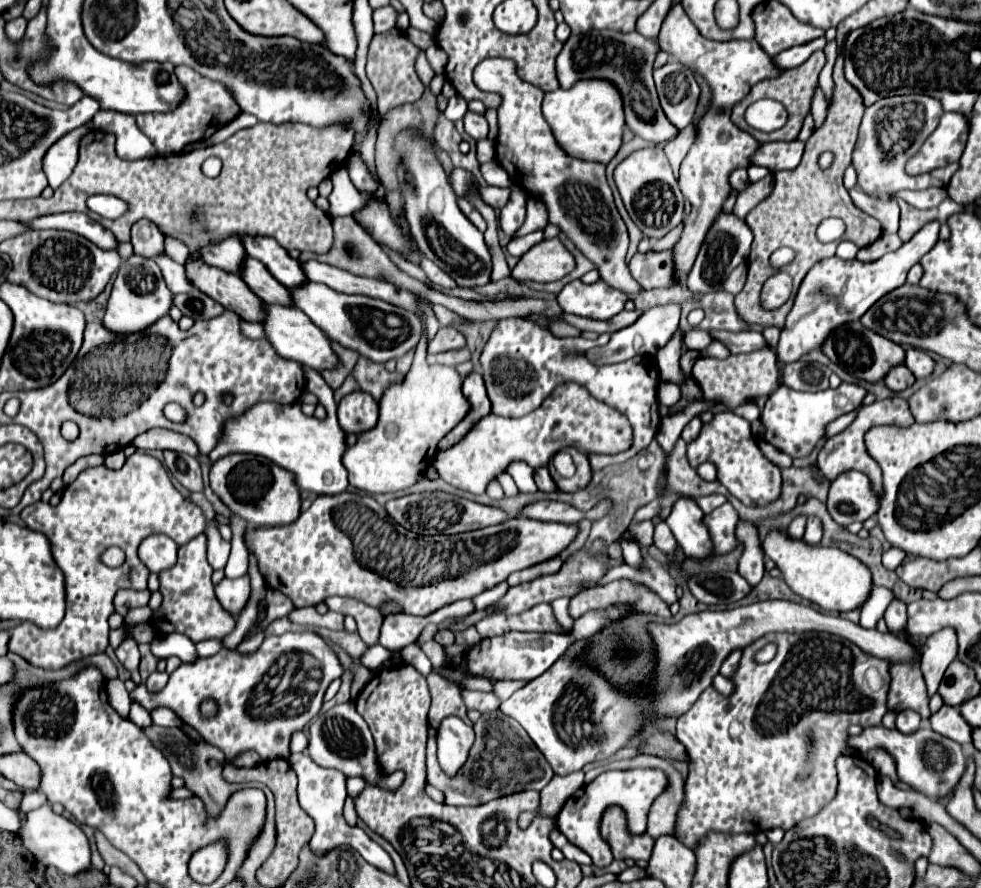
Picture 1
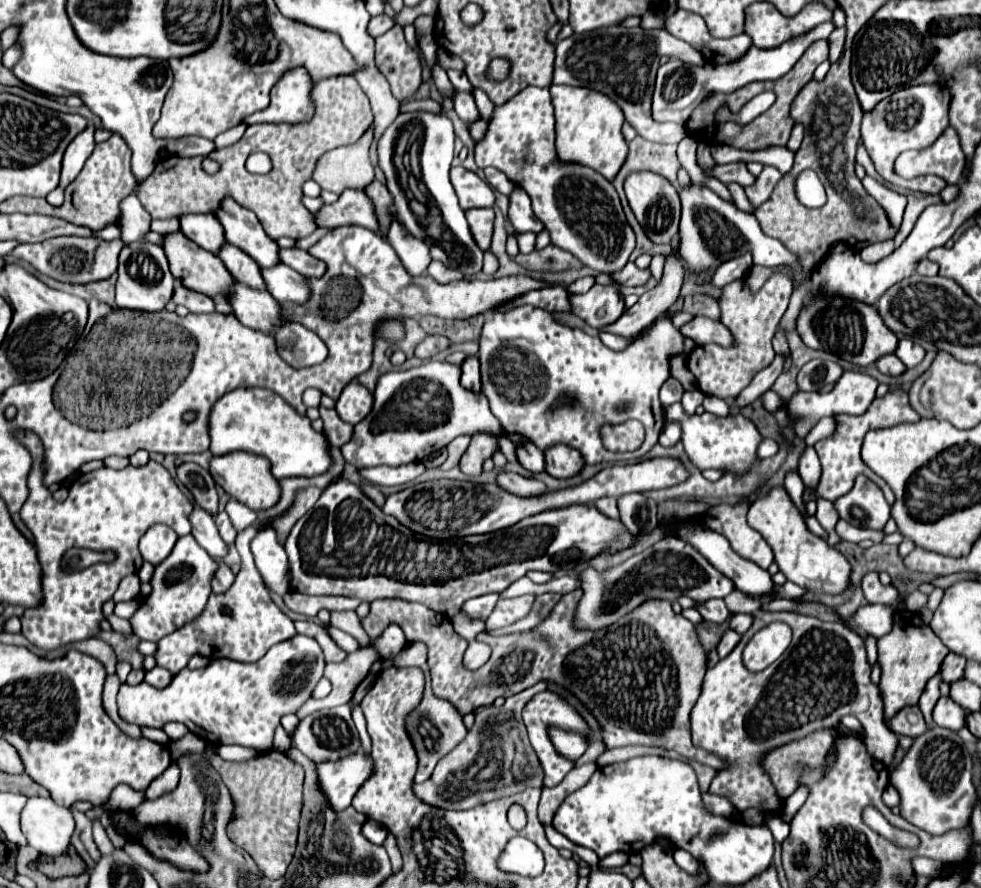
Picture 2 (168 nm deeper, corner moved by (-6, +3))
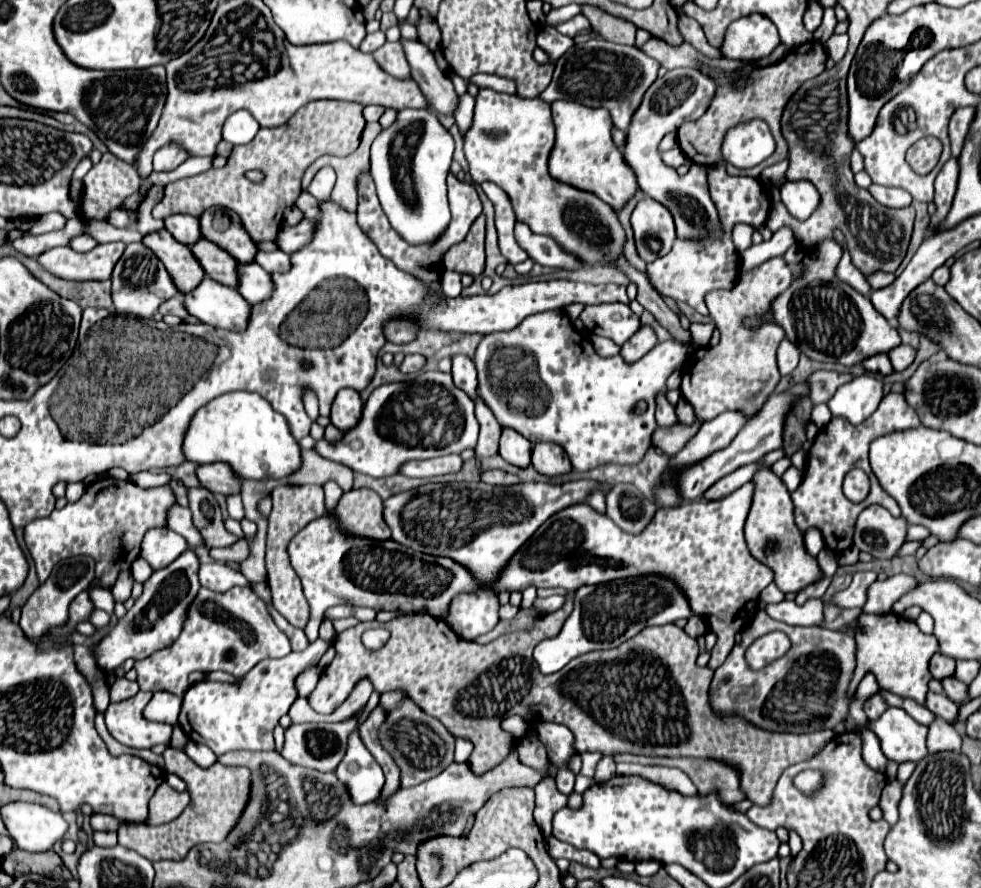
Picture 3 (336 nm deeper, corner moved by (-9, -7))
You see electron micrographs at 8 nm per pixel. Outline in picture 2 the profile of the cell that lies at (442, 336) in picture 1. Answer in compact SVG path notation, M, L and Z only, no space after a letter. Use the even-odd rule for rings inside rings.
M434 334L434 336L426 336L418 346L416 346L416 356L426 360L426 358L432 358L444 350L448 350L452 346L450 338L448 336L440 336L440 334Z

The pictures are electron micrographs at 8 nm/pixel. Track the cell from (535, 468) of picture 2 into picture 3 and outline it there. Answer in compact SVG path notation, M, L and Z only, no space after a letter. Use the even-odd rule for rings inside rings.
M503 428L499 438L499 454L509 464L527 468L531 464L531 442L525 440L519 432L513 432L511 428Z

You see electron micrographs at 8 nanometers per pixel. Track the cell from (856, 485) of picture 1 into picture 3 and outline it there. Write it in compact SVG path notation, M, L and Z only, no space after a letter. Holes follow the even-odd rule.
M877 504L865 508L859 514L853 538L853 544L859 550L869 552L873 558L891 560L897 556L899 548L905 542L907 542L907 522L903 518L897 520ZM877 538L881 538L883 544L879 544Z

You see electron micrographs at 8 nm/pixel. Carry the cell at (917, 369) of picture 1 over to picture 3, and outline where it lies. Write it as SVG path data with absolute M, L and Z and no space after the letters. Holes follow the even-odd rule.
M901 344L897 348L891 348L891 352L887 352L887 356L889 356L891 364L893 364L893 370L901 372L915 360L915 350L911 346L907 346L907 344Z

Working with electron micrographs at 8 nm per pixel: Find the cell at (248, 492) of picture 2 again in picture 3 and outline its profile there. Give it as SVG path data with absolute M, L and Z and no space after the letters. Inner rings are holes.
M217 462L217 464L197 466L195 476L199 478L201 486L209 488L209 492L213 494L219 492L223 496L229 496L229 494L241 492L241 478L237 478L227 464Z

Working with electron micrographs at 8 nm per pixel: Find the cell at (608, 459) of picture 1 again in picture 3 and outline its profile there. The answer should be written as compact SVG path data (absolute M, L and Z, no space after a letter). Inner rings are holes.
M553 310L525 318L515 330L491 332L489 336L483 336L473 356L473 362L479 374L479 394L493 410L497 422L505 428L517 430L533 444L559 444L569 456L571 466L583 472L609 462L637 464L643 458L647 448L651 448L651 434L657 428L655 396L659 392L667 392L665 382L669 374L683 366L691 352L691 346L677 340L667 340L659 342L635 364L625 364L621 356L601 358L593 350L591 340L573 328L565 310ZM639 400L647 402L647 410L641 414L635 412Z

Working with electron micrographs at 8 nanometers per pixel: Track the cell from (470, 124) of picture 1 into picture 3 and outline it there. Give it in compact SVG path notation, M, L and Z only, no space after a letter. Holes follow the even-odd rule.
M399 38L399 42L411 66L411 78L419 84L431 108L443 114L453 114L457 106L457 94L451 80L445 76L445 72L439 70L433 52L421 40Z

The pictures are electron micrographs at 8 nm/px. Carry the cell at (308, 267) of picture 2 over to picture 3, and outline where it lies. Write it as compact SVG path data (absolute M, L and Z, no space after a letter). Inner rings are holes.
M257 250L255 262L261 268L265 268L267 272L287 272L289 270L289 254L281 252L281 250L273 250L273 252Z

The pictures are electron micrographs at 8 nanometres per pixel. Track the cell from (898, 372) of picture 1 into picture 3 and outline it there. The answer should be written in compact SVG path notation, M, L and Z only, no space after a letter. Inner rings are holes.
M887 354L869 356L869 358L865 358L861 364L863 364L865 370L869 370L869 372L873 372L873 374L891 374L891 372L893 372Z

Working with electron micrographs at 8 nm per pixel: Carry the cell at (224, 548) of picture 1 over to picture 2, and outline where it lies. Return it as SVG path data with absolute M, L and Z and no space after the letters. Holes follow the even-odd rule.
M194 508L194 512L190 514L190 522L192 522L192 536L200 542L200 546L208 550L208 554L214 560L222 560L228 554L228 544L218 534L214 518L206 514L206 510Z

